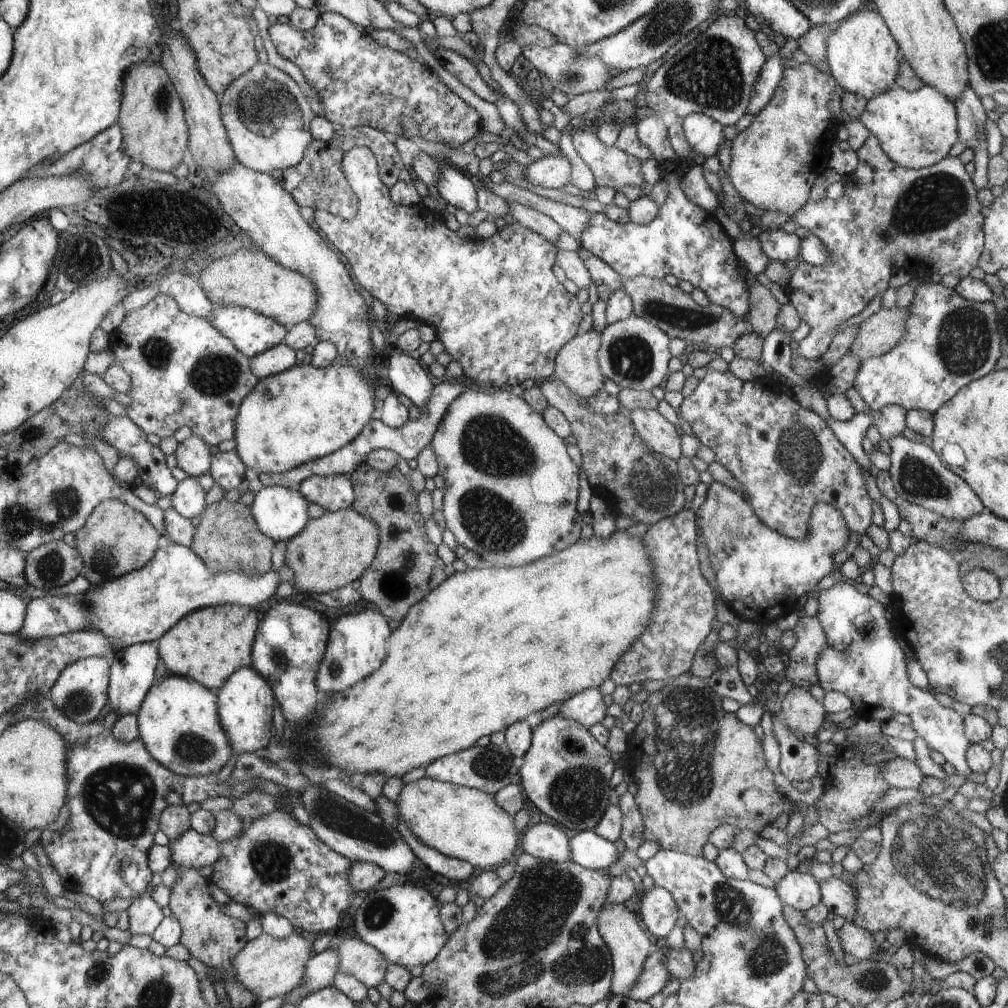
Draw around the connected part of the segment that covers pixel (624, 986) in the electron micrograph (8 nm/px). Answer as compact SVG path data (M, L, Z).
M625 903L605 904L598 913L597 927L602 940L611 952L613 966L612 995L623 996L623 994L629 993L633 989L634 983L641 975L644 961L653 951L657 950L657 947L650 942L650 938L642 930L637 914L630 910Z

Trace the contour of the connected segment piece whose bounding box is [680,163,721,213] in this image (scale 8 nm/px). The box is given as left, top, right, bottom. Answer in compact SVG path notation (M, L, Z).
M692 163L681 178L680 188L690 202L712 213L721 204L716 198L716 192L706 183L702 171L701 163Z

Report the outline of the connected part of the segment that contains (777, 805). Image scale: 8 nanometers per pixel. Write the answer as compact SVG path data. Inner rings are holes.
M688 672L669 678L662 689L650 693L641 704L642 720L631 733L648 736L638 744L630 744L634 756L634 770L630 773L640 788L635 803L643 818L645 840L658 841L661 849L703 856L704 845L716 827L734 825L740 831L748 829L759 835L778 816L790 812L790 801L778 790L775 774L766 764L761 740L735 713L722 709L722 699L701 678Z

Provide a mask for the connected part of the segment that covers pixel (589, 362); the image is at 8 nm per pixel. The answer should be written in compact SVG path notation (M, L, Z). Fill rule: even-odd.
M596 329L579 332L569 340L556 355L552 378L562 381L576 396L587 400L593 394L603 390L605 376L600 370L597 354L601 347L601 333Z

